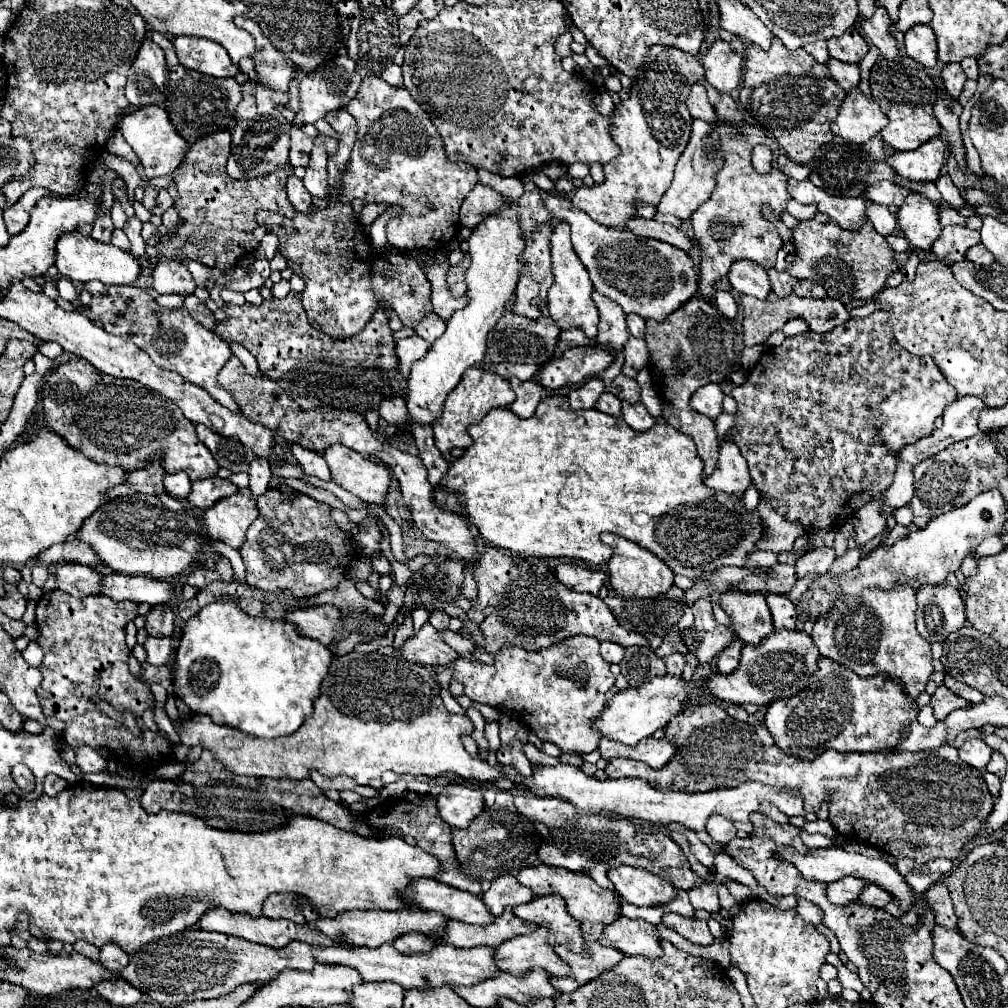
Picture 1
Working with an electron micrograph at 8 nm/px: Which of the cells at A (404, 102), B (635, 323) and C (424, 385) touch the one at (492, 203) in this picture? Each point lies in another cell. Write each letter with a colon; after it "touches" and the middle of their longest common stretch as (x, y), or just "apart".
A: touches (461, 204)
B: apart
C: touches (490, 214)

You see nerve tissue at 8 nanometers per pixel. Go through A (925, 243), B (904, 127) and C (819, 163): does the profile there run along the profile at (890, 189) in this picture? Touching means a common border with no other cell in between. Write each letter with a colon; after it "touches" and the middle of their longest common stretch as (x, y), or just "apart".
A: touches (905, 199)
B: apart
C: touches (877, 182)

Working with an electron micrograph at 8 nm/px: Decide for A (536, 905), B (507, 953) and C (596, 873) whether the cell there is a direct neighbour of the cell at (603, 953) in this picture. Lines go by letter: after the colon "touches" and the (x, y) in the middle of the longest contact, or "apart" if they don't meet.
A: touches (569, 947)
B: touches (564, 961)
C: apart

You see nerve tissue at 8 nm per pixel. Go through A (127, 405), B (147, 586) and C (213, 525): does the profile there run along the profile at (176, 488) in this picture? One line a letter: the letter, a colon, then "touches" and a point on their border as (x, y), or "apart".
A: touches (182, 471)
B: apart
C: apart

